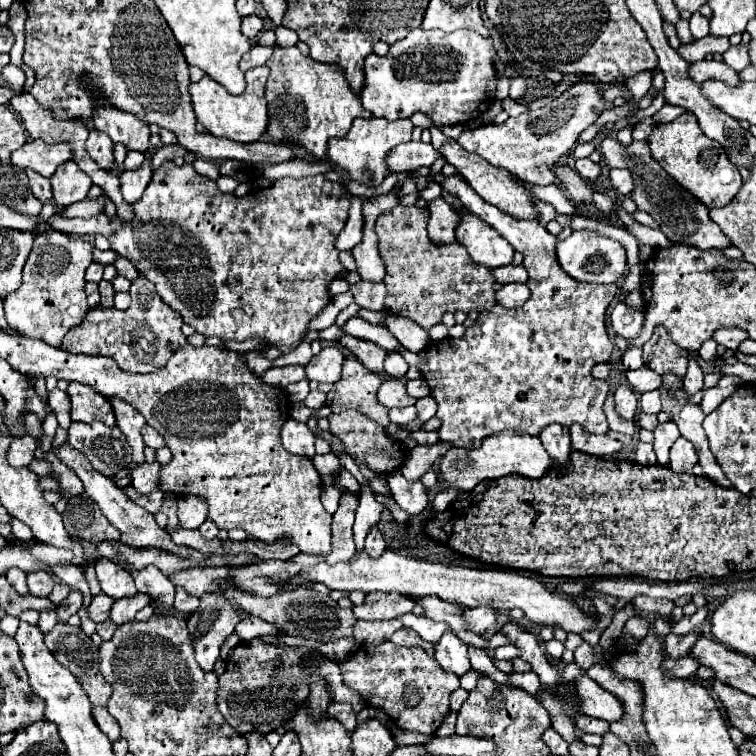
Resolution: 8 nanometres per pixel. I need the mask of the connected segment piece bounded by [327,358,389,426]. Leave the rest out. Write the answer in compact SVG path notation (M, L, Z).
M347 358L343 364L343 378L339 382L335 382L333 390L327 394L327 406L333 412L343 412L343 410L353 408L353 410L359 410L361 414L365 414L367 418L371 418L373 422L377 422L379 426L387 426L389 424L389 418L387 418L389 410L377 402L377 390L381 384L383 384L383 376L363 368L363 364L359 364L355 358Z

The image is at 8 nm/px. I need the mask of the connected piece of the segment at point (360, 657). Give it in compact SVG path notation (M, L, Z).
M393 642L361 644L359 650L339 664L343 684L357 690L367 706L387 712L401 730L415 730L421 734L433 734L445 714L449 712L449 696L459 688L459 678L439 668L437 660L415 648L401 648Z

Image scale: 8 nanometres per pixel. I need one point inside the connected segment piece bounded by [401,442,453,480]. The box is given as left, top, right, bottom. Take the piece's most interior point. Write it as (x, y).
(420, 458)

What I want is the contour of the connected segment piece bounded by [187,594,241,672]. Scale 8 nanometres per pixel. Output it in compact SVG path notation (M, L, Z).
M223 594L201 596L199 608L187 618L187 628L195 648L195 658L203 670L209 672L213 668L221 644L231 636L239 620L239 612L233 608L231 600L223 598Z

